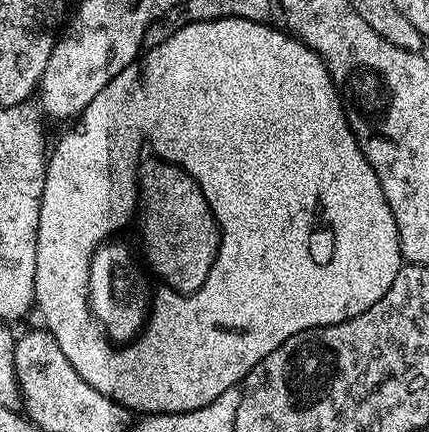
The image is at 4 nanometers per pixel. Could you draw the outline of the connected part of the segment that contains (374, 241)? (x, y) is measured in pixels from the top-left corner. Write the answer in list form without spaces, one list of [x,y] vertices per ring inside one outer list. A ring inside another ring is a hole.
[[[216,19],[180,27],[175,33],[171,33],[171,37],[167,37],[167,41],[148,48],[140,56],[139,62],[127,65],[127,69],[120,71],[107,86],[99,89],[95,101],[91,101],[91,105],[87,105],[87,109],[72,124],[74,127],[54,147],[52,144],[48,152],[35,253],[35,311],[36,314],[41,314],[41,319],[45,322],[42,323],[44,330],[49,331],[55,341],[59,341],[59,349],[63,349],[63,353],[71,361],[71,369],[75,369],[75,373],[79,373],[79,377],[83,377],[83,381],[87,381],[91,389],[111,397],[129,408],[130,412],[182,415],[188,411],[212,408],[219,393],[227,393],[227,389],[238,386],[249,371],[255,369],[255,365],[259,365],[259,361],[263,361],[267,353],[279,349],[283,341],[304,331],[312,331],[315,327],[326,327],[351,317],[359,317],[359,313],[371,309],[371,305],[375,305],[375,301],[379,301],[383,293],[391,289],[391,281],[395,281],[403,266],[401,242],[391,205],[387,205],[387,197],[383,193],[383,185],[379,185],[375,169],[371,169],[367,157],[363,157],[363,149],[359,149],[345,116],[341,97],[337,94],[329,70],[325,68],[325,62],[300,39],[281,31],[276,31],[269,23],[256,23],[246,19]],[[113,139],[134,139],[141,143],[141,155],[133,151],[129,159],[125,159],[124,153],[113,144]],[[151,165],[159,165],[159,169],[173,169],[187,177],[195,185],[195,189],[202,190],[203,197],[214,214],[221,238],[219,259],[211,275],[201,279],[201,286],[194,292],[190,289],[169,289],[165,285],[148,285],[148,314],[143,328],[129,342],[114,342],[101,323],[94,318],[91,308],[91,265],[103,245],[120,244],[118,234],[124,226],[130,224],[131,216],[142,206],[141,186],[150,178],[147,169]]]

